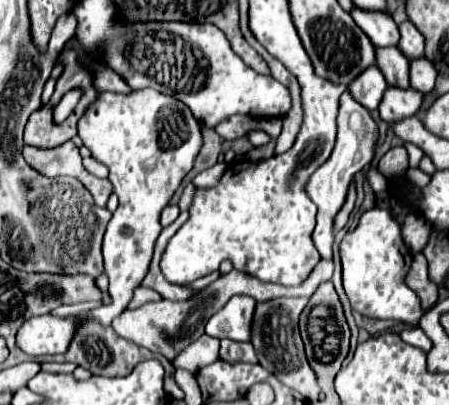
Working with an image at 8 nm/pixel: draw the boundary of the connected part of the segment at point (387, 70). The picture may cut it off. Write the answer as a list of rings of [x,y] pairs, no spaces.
[[[387,48],[387,50],[375,50],[375,62],[377,68],[387,78],[389,86],[409,88],[409,60],[399,48]]]

